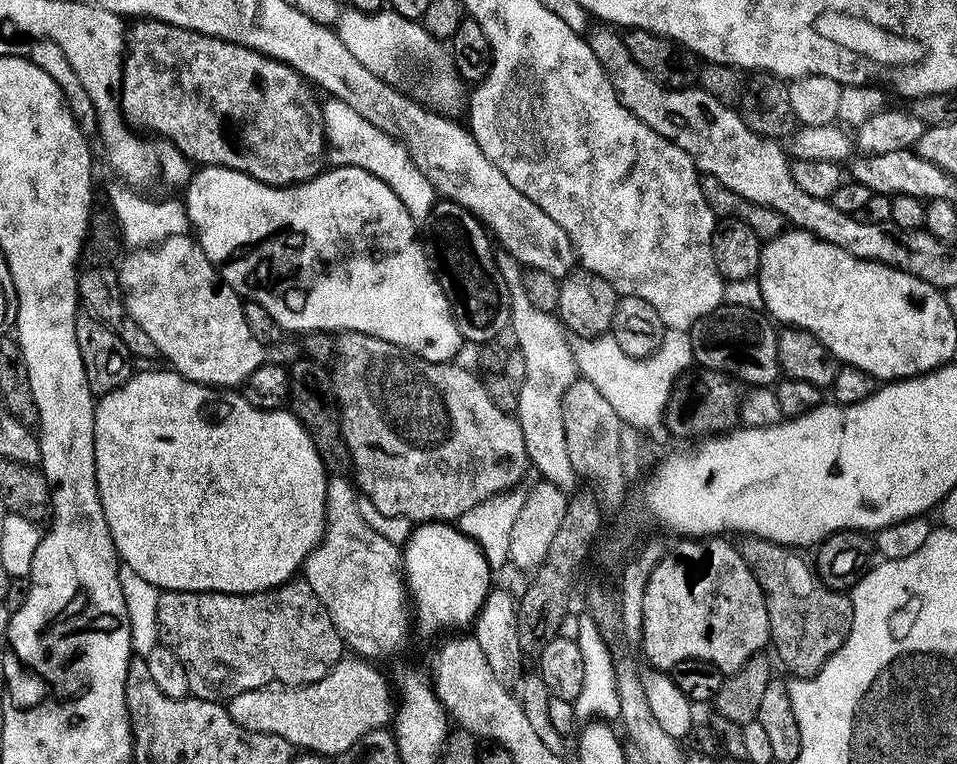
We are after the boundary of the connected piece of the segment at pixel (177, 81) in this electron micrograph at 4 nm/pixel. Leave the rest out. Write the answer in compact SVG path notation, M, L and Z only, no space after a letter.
M140 18L133 24L136 25L133 28L131 25L126 32L124 73L120 79L118 89L120 110L124 113L125 121L129 125L140 130L147 130L157 137L168 140L178 151L188 157L189 161L195 162L197 165L238 170L244 172L247 176L254 177L255 180L261 180L264 184L277 186L301 184L310 178L314 178L322 171L322 165L326 160L326 141L324 139L324 114L321 111L321 101L316 100L315 94L317 95L317 93L314 91L313 85L297 73L295 69L274 57L264 56L261 52L256 52L244 44L233 44L231 40L219 40L217 36L204 36L201 32L176 28L174 25L161 20Z

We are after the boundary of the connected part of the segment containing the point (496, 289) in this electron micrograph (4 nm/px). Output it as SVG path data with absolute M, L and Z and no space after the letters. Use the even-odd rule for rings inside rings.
M437 199L436 204L428 211L426 221L428 227L427 247L430 249L430 260L434 265L437 280L447 294L452 305L452 315L465 341L473 340L473 345L479 346L495 341L500 331L507 329L512 314L512 301L508 294L508 284L504 281L501 261L496 261L492 253L494 240L488 228L484 226L469 212L460 208L459 205L450 200Z

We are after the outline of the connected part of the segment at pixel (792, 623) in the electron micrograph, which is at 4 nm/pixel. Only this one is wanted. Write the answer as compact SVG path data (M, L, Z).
M748 538L745 544L739 545L741 554L744 555L744 560L752 567L752 573L756 575L756 580L760 583L760 589L764 592L764 601L766 602L766 610L768 611L768 631L770 633L771 643L776 643L776 652L780 655L780 660L789 668L790 671L796 672L792 674L815 674L824 667L824 663L841 648L841 646L848 641L848 634L852 631L852 618L854 615L854 604L851 599L848 600L842 593L836 592L840 590L833 590L829 585L825 584L820 579L815 567L811 563L808 564L799 556L797 549L792 546L785 546L783 544L775 544L772 540L762 540L759 538Z

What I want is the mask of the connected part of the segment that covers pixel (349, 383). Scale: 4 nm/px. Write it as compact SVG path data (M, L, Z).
M341 332L335 337L335 356L330 363L330 370L332 370L332 392L336 395L334 404L338 409L342 438L346 438L346 446L350 450L357 489L362 493L363 499L382 514L404 516L413 522L456 522L462 514L466 514L466 510L470 510L470 506L478 506L478 502L490 496L509 491L510 486L515 485L512 483L523 474L524 468L529 467L526 442L522 438L522 426L519 420L513 413L503 412L495 406L481 377L475 371L467 372L458 365L459 363L456 362L431 364L430 361L422 360L419 356L407 352L405 348L400 348L394 342L386 342L380 336L371 336L365 332Z

